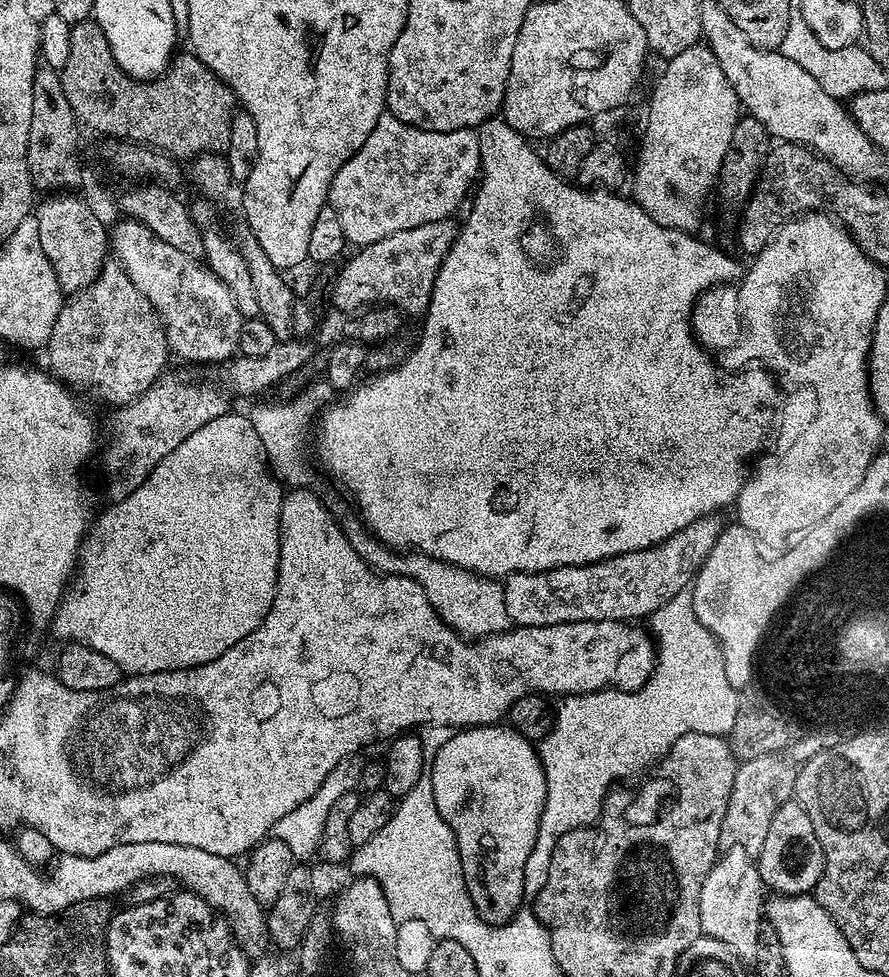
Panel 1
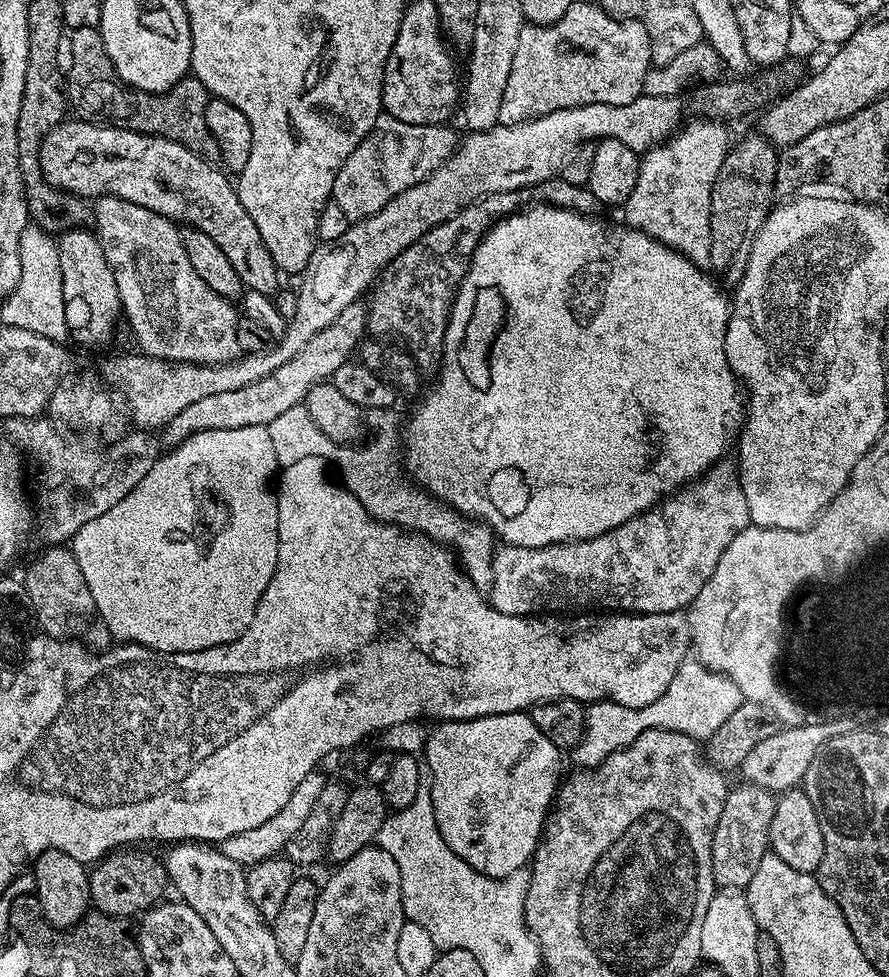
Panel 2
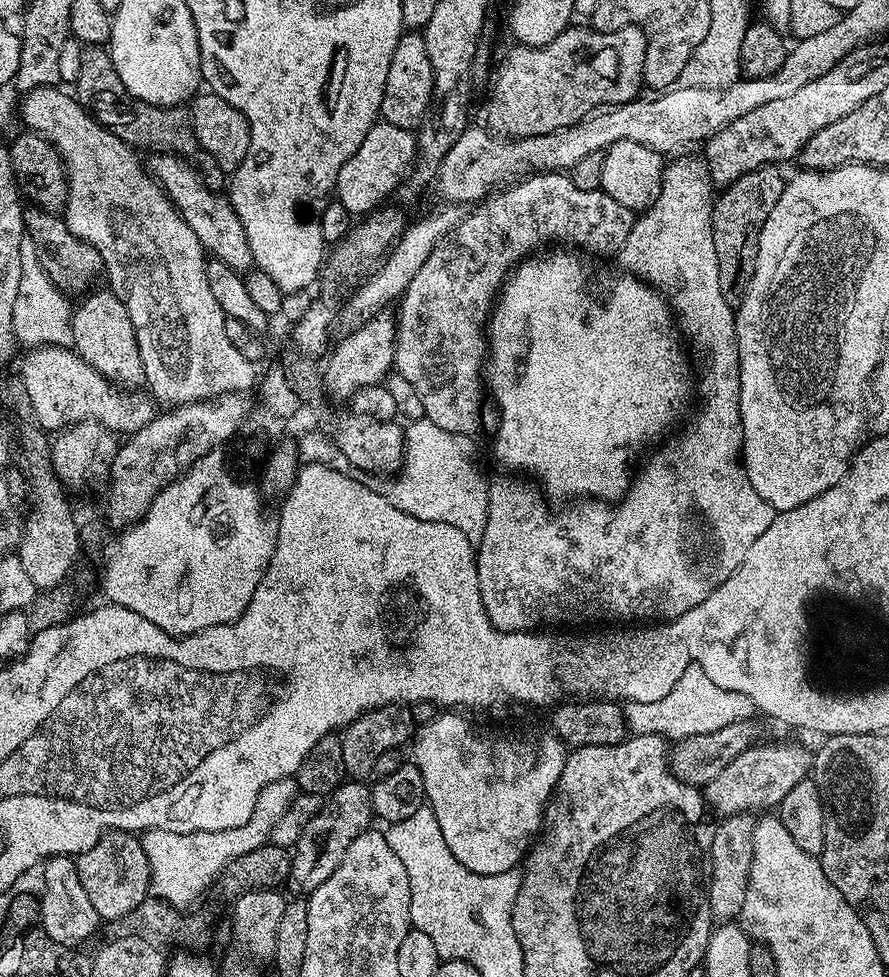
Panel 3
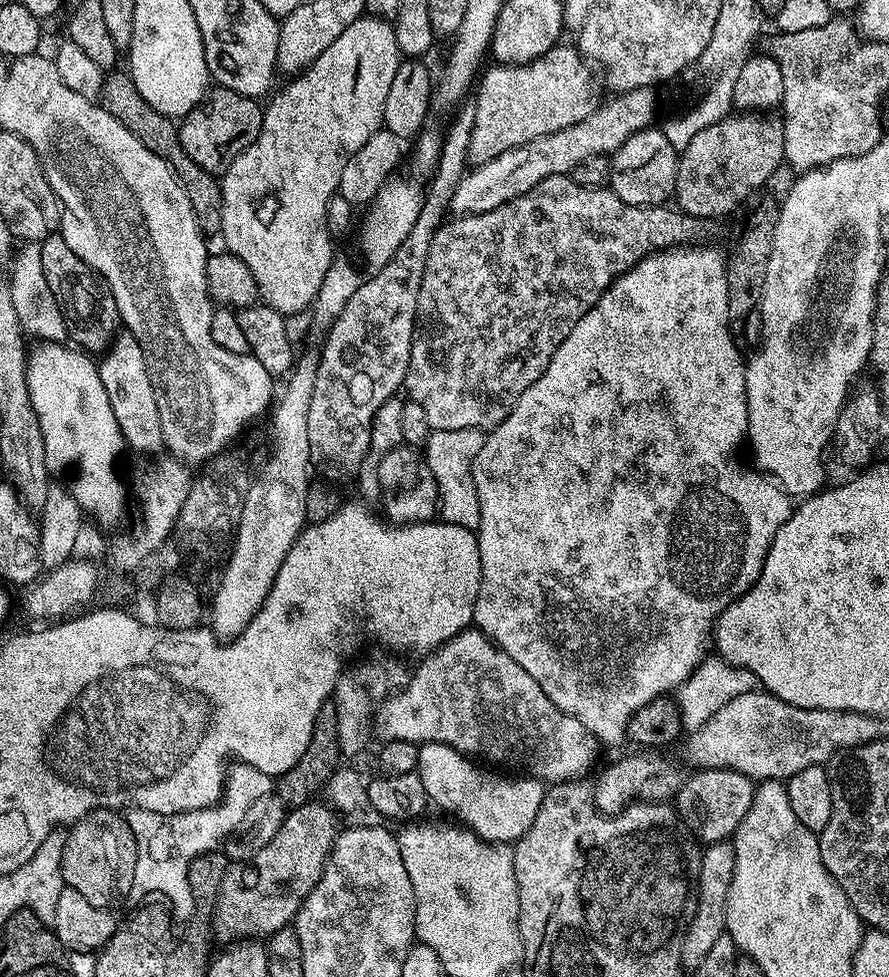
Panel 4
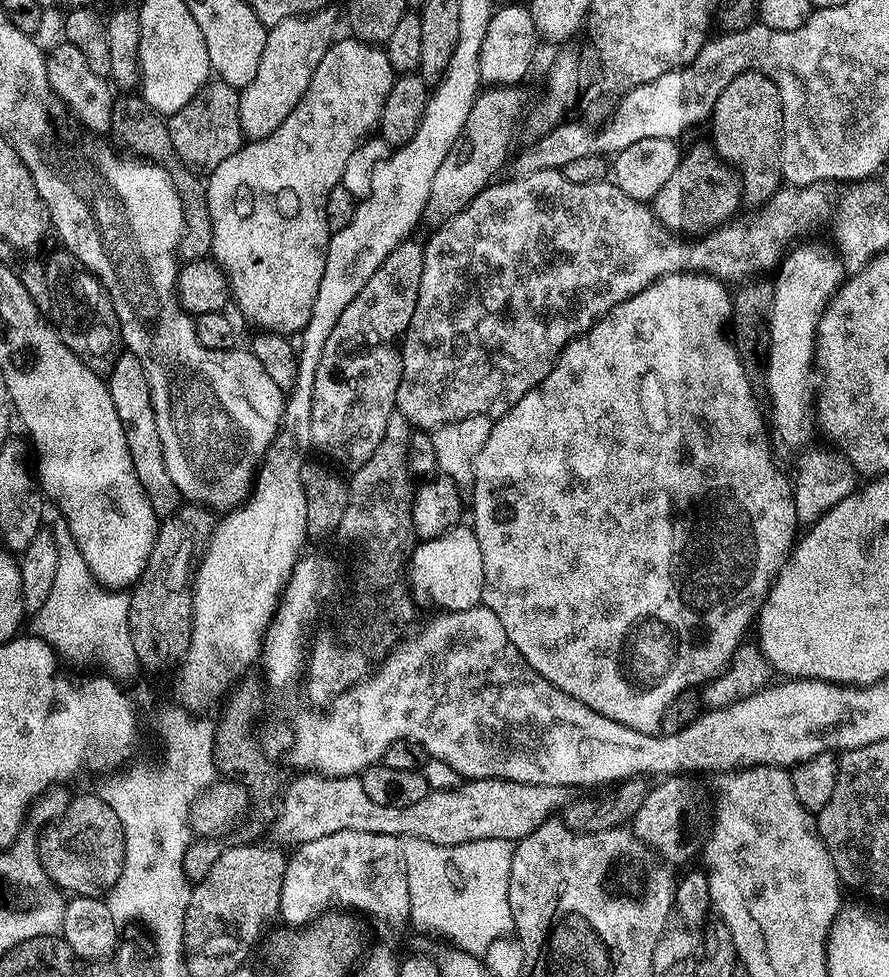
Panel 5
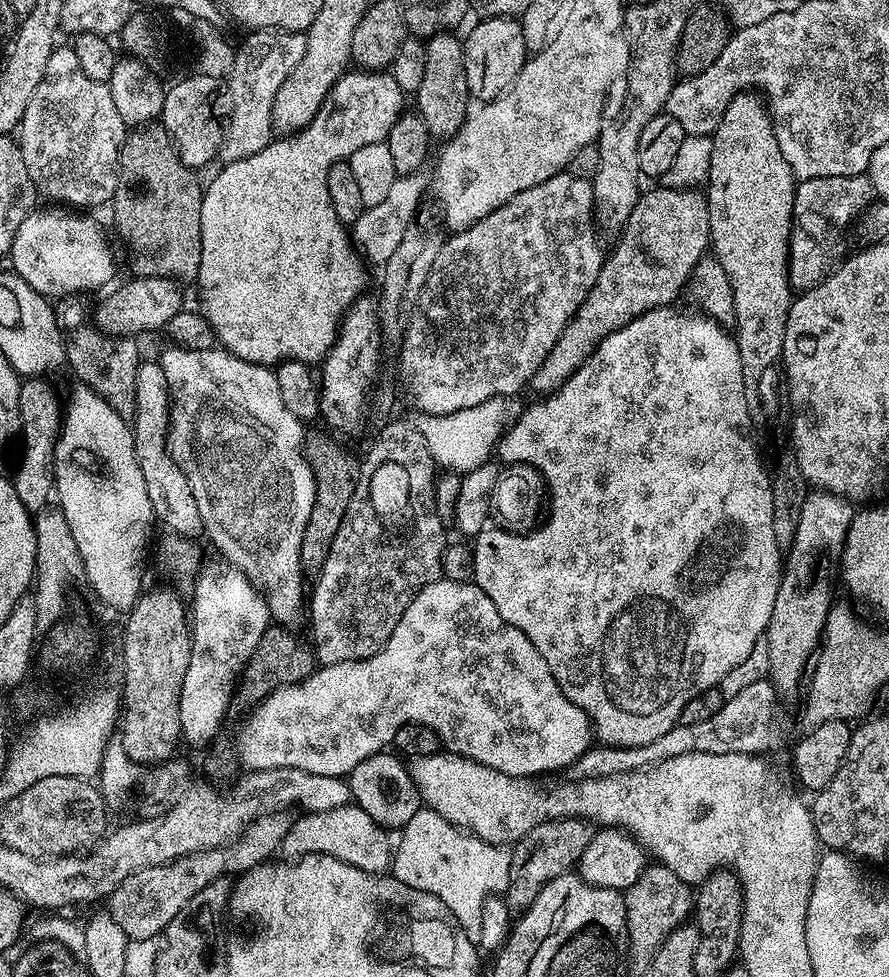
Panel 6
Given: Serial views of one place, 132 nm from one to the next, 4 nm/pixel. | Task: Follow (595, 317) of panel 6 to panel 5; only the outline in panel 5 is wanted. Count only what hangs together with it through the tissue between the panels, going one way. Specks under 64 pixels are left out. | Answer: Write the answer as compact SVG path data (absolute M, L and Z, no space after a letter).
M711 143L696 144L692 149L685 151L680 157L674 174L658 190L656 197L650 201L650 207L656 221L673 234L683 234L688 238L696 238L701 234L707 234L721 224L729 223L736 212L736 207L741 207L742 197L740 195L740 181L735 172L721 160Z

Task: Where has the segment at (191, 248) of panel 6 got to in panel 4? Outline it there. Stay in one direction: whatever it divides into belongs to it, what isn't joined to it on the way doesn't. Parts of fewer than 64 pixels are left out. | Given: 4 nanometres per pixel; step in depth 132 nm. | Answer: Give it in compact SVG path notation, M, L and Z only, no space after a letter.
M112 70L103 77L98 103L107 112L114 114L114 118L118 118L118 122L122 122L122 126L126 126L126 130L130 130L130 134L134 134L134 138L138 138L138 142L146 146L146 150L154 150L154 154L158 154L171 166L172 173L179 178L180 184L190 198L190 206L194 210L201 233L219 233L222 222L221 181L206 170L202 170L198 162L190 162L186 150L182 150L180 145L180 134L173 117L158 114L158 110L154 110L154 106L150 106L146 98L138 94L131 75L124 70Z

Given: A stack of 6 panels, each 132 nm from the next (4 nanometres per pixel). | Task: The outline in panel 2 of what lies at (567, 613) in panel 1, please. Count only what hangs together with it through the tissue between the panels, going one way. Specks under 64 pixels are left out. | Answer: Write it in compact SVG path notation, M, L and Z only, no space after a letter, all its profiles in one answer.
M728 459L717 460L699 480L598 538L570 540L549 548L523 548L513 544L497 547L492 553L492 607L502 614L527 617L556 614L561 610L572 614L584 614L589 610L623 610L628 614L683 613L694 598L698 598L702 586L711 581L726 546L750 524L750 510L740 485L737 461Z

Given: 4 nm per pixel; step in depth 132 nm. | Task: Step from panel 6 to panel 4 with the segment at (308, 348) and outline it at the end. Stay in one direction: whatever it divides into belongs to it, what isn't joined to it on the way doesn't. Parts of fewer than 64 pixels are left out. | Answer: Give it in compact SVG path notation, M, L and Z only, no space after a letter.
M371 14L361 16L350 26L346 26L346 30L342 30L342 35L339 38L334 38L334 42L330 42L330 46L326 46L326 50L322 50L322 54L318 54L318 58L310 67L293 75L289 79L292 81L269 104L266 104L262 130L258 130L258 138L254 138L254 142L250 146L246 146L246 150L240 152L238 158L234 158L234 162L222 174L220 185L222 222L219 235L224 236L223 247L227 251L233 252L238 258L242 258L242 262L246 262L246 266L250 268L250 274L254 276L254 282L258 284L260 300L268 307L281 312L286 318L292 318L295 312L307 313L311 309L314 298L322 286L322 278L326 278L326 270L330 270L334 259L334 253L332 253L334 237L328 231L326 206L330 202L330 198L337 195L342 170L346 166L346 162L350 162L356 149L364 146L367 139L382 126L382 110L386 106L386 90L388 84L394 82L394 73L397 72L401 59L398 42L394 42L394 30L391 23L387 19L377 18Z

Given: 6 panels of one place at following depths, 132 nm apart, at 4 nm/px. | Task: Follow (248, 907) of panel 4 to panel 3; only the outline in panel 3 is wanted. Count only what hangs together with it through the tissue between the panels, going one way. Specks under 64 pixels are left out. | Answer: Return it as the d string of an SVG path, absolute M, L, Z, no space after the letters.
M345 782L332 793L330 799L321 807L319 814L310 818L310 826L302 830L302 838L298 838L292 852L292 874L290 885L293 893L310 894L338 870L338 862L342 862L346 850L350 850L350 842L358 838L358 834L369 831L368 824L374 820L372 810L372 789L364 782Z

